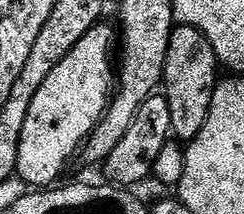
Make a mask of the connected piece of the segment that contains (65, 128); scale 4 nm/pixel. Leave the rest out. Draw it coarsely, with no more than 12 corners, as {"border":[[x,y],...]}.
{"border":[[98,23],[31,99],[18,178],[53,187],[108,107],[115,29]]}

